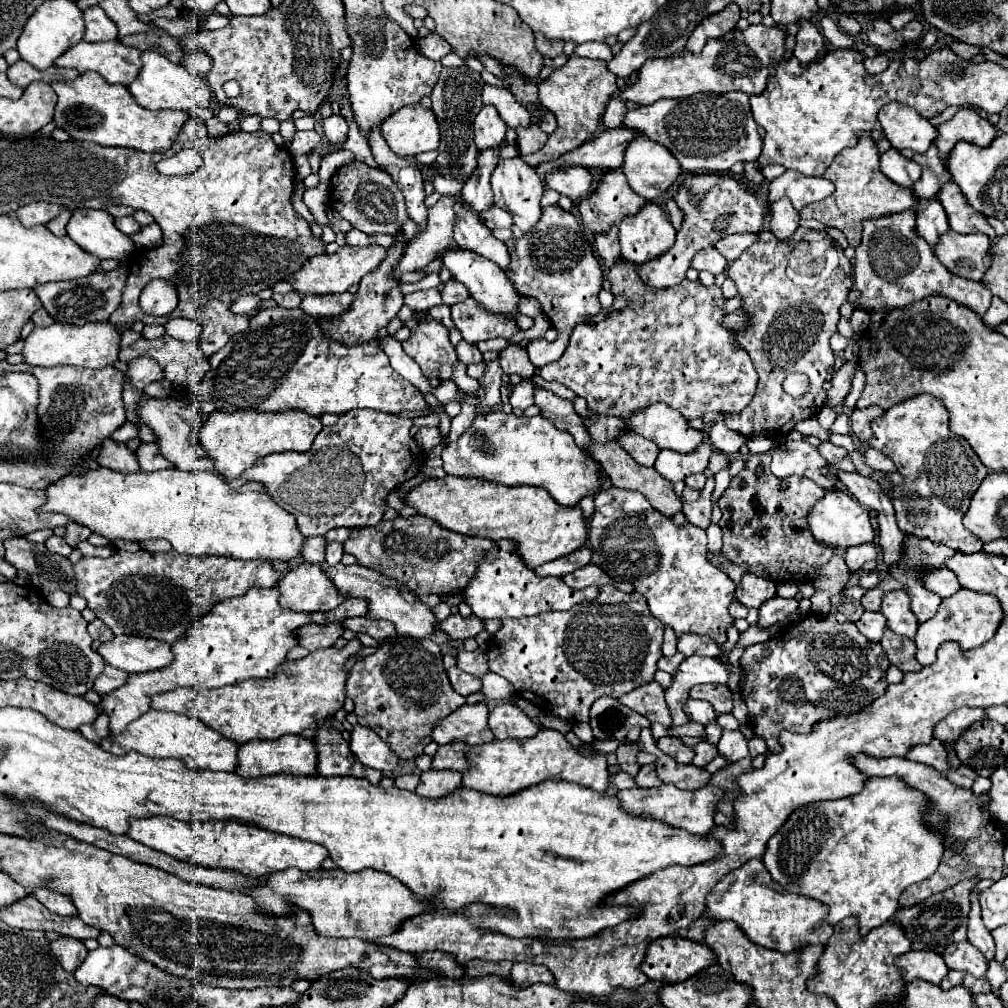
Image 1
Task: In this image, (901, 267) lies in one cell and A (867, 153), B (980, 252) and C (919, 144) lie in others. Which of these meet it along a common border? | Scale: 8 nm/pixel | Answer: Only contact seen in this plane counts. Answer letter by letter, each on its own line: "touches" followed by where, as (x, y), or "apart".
A: touches (879, 217)
B: touches (948, 269)
C: apart

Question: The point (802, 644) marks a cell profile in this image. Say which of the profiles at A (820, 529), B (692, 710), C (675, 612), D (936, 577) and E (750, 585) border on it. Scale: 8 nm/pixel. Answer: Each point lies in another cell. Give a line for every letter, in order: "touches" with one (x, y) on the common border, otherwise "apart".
A: apart
B: apart
C: apart
D: apart
E: apart

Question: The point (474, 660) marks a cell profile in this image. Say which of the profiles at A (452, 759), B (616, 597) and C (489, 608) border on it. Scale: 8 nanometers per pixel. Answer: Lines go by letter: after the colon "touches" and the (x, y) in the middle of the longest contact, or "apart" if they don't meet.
A: apart
B: touches (486, 658)
C: apart

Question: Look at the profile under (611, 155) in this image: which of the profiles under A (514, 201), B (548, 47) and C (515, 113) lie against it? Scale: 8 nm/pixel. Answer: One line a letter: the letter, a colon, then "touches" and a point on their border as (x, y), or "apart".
A: touches (538, 174)
B: apart
C: apart

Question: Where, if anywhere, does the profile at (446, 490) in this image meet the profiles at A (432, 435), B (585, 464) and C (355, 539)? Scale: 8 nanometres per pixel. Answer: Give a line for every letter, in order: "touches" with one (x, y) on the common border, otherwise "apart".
A: apart
B: touches (517, 484)
C: touches (454, 531)

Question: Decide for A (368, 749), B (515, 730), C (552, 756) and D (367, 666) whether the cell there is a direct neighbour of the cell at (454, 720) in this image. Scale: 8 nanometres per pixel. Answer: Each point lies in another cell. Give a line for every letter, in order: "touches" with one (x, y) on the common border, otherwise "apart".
A: apart
B: touches (488, 724)
C: touches (481, 743)
D: touches (443, 718)

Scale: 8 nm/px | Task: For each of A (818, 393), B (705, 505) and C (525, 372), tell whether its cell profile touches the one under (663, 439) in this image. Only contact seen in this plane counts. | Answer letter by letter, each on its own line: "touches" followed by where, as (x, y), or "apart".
A: apart
B: apart
C: apart

